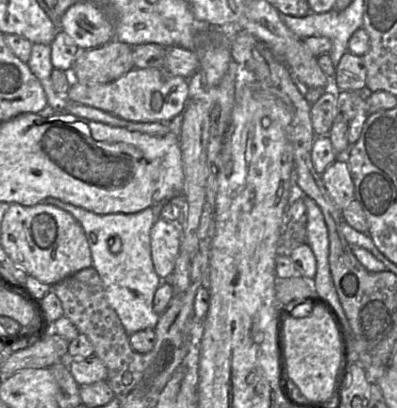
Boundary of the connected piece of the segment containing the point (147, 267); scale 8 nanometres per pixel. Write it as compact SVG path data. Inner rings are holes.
M52 197L42 202L69 212L83 228L91 252L92 267L97 270L108 303L117 313L127 335L154 329L159 315L153 310L153 299L163 280L155 272L151 258L150 231L156 221L152 208L137 213L96 214ZM112 237L119 237L122 242L118 253L112 253L109 249Z

